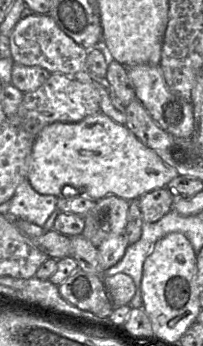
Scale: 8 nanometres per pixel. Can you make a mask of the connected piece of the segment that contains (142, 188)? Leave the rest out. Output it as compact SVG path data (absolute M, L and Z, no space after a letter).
M100 111L76 123L55 122L43 128L33 145L26 180L41 195L58 198L63 189L69 186L95 201L110 195L132 201L153 190L165 188L178 175L176 169L168 166L125 125L116 123Z

